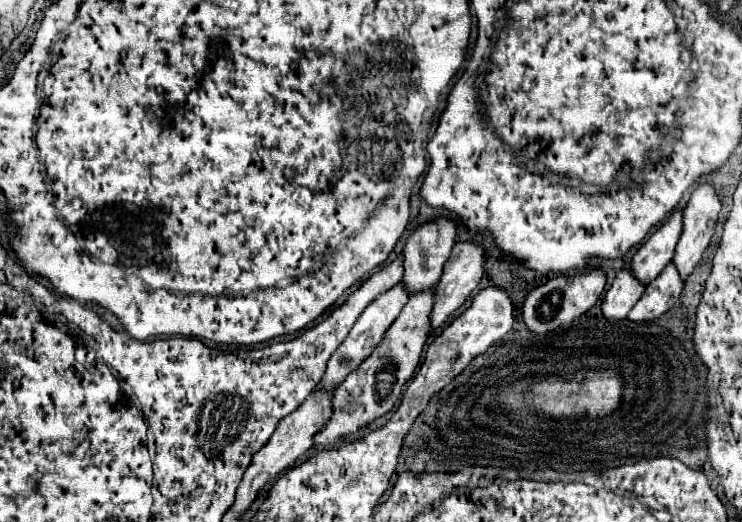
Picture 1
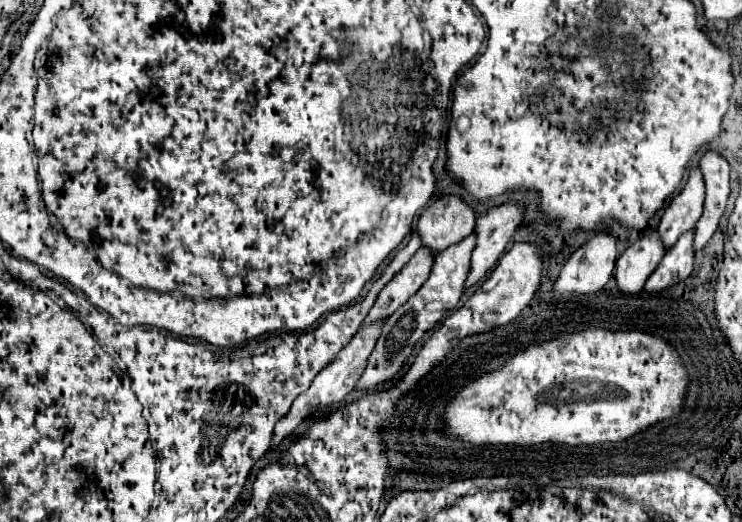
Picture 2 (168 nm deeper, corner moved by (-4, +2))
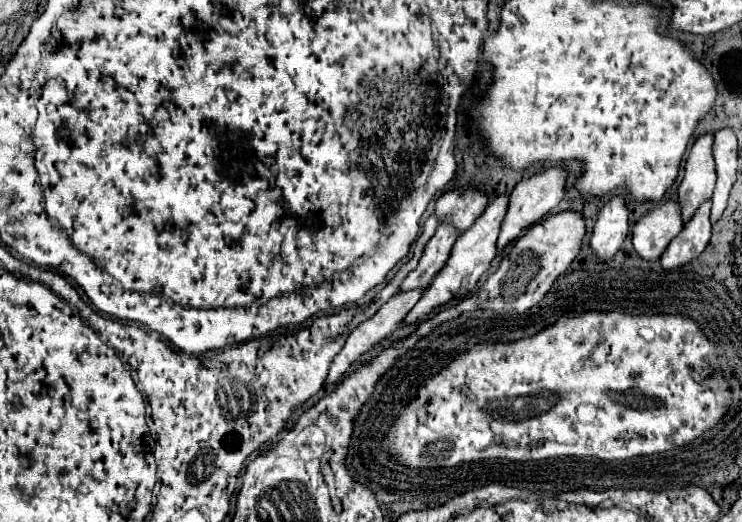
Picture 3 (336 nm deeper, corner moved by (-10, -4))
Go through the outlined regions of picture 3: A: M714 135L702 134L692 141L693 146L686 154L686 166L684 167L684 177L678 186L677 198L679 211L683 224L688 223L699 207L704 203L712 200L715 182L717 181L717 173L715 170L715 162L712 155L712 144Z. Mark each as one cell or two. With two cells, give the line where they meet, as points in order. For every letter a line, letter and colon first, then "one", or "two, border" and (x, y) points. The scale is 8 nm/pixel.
A: one

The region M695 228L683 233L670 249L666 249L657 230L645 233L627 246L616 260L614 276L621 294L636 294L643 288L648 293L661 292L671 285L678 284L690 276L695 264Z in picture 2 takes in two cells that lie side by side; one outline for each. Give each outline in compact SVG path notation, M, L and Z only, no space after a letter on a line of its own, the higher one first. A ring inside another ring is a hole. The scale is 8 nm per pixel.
M695 228L683 233L673 247L668 249L650 278L644 284L648 293L661 292L690 276L695 264Z
M657 230L635 239L616 260L614 276L619 292L639 293L666 251Z

